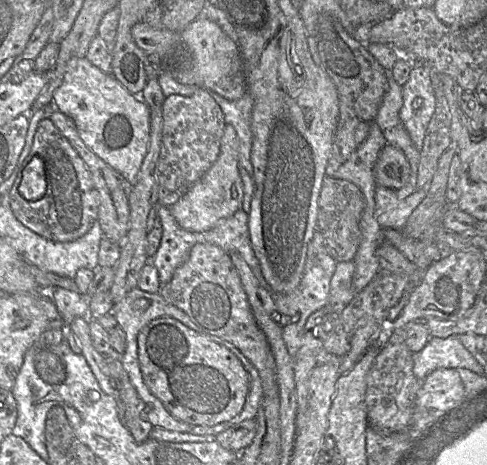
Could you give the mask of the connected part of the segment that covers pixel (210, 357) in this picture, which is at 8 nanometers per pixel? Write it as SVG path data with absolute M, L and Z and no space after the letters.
M171 317L149 322L138 335L138 357L143 380L176 419L197 426L214 426L231 420L242 410L249 376L226 347Z

